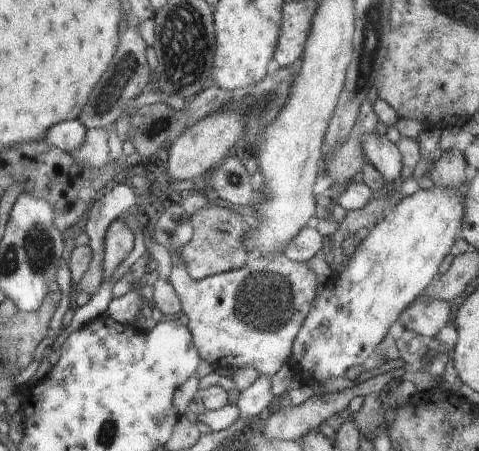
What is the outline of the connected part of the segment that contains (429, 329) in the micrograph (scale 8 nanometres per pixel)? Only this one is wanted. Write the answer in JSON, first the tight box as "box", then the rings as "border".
{"box":[400,297,454,338],"border":[[[417,297],[400,314],[405,329],[432,338],[454,319],[451,302],[433,297]]]}

